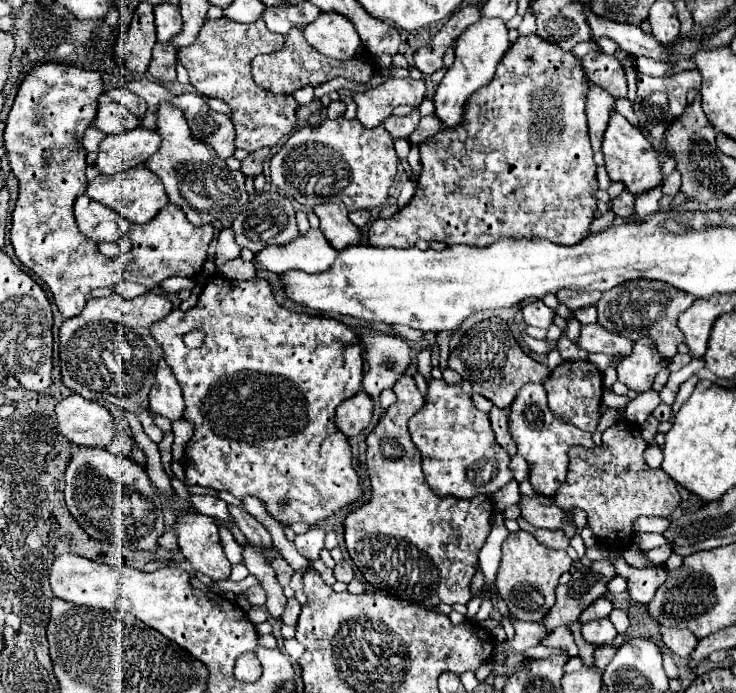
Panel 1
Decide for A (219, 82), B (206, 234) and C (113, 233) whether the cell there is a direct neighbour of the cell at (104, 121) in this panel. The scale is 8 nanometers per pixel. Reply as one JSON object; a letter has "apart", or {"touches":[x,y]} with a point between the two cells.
{"A":"apart","B":{"touches":[95,114]},"C":"apart"}

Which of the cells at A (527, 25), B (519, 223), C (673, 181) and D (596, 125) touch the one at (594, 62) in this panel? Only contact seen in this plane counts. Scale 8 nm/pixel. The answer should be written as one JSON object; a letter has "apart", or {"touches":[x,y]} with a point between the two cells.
{"A":"apart","B":{"touches":[583,70]},"C":"apart","D":{"touches":[603,89]}}

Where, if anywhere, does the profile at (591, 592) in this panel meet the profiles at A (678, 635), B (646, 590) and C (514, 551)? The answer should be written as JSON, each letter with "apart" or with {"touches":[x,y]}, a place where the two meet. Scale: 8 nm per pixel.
{"A":"apart","B":{"touches":[613,564]},"C":{"touches":[552,605]}}

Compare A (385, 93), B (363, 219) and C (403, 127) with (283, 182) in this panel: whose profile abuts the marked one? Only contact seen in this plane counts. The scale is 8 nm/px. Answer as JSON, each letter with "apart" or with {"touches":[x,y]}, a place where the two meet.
{"A":{"touches":[365,126]},"B":{"touches":[359,209]},"C":{"touches":[387,130]}}

